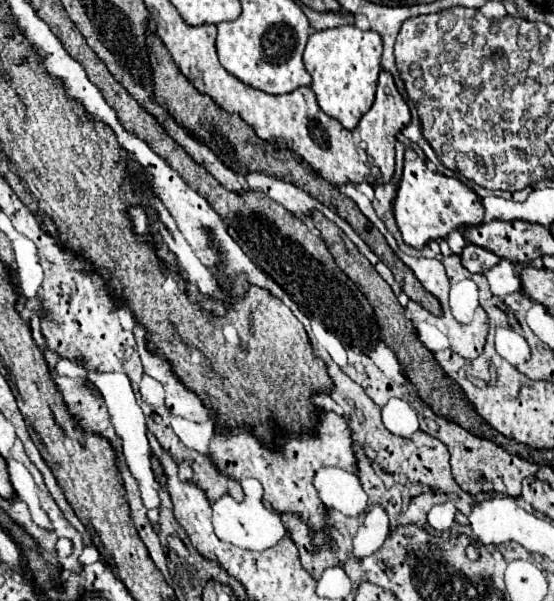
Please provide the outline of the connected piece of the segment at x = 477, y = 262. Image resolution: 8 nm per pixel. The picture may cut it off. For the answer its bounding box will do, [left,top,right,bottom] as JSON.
[461,244,499,274]

